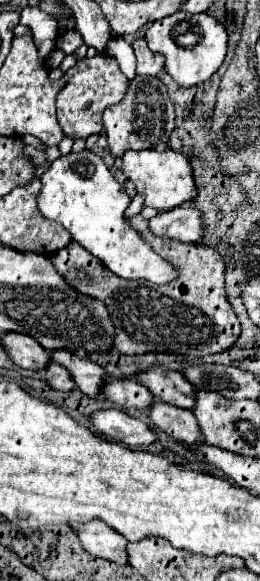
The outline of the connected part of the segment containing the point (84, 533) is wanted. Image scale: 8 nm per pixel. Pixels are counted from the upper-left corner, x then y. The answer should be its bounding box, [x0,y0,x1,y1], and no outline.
[77,519,127,565]

